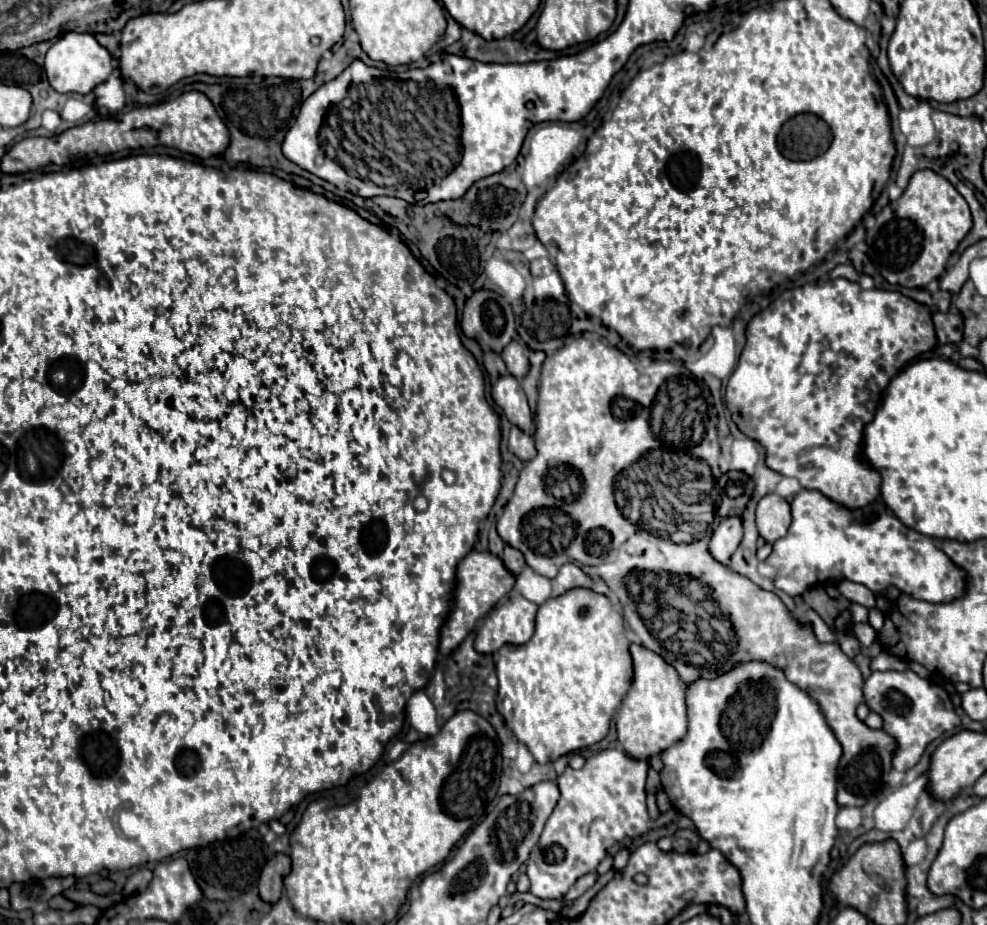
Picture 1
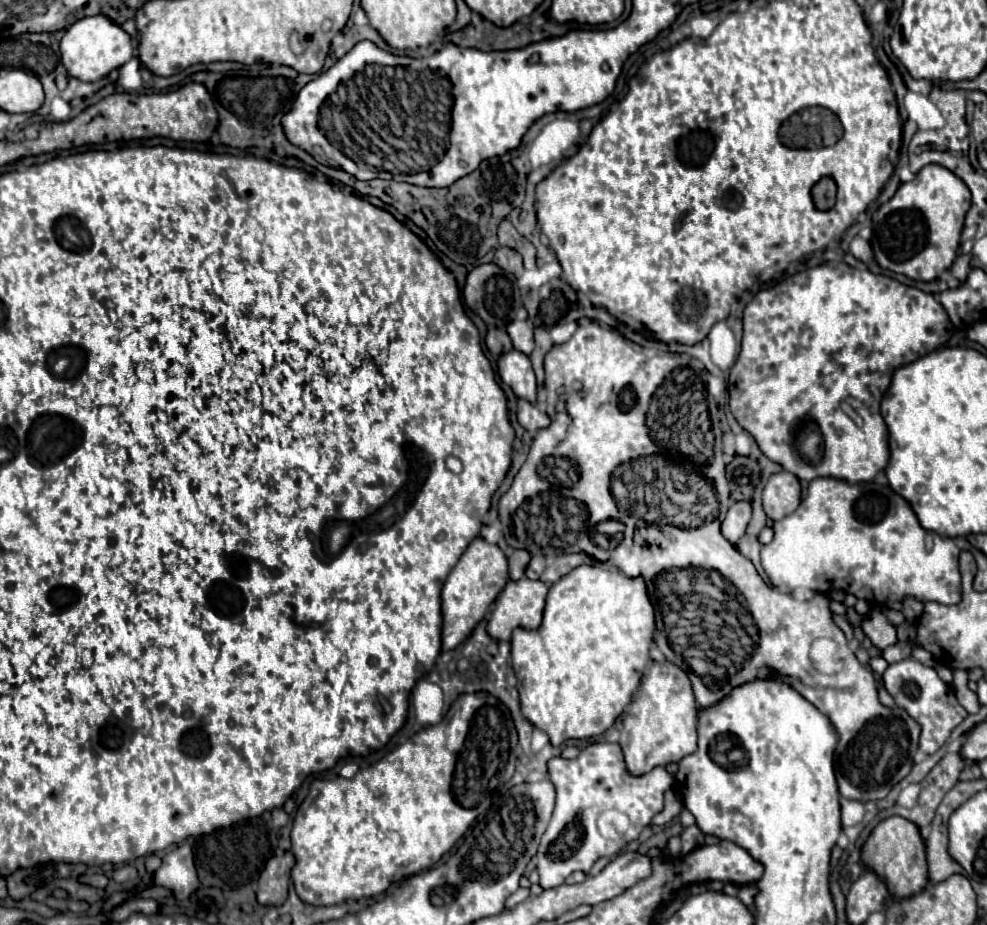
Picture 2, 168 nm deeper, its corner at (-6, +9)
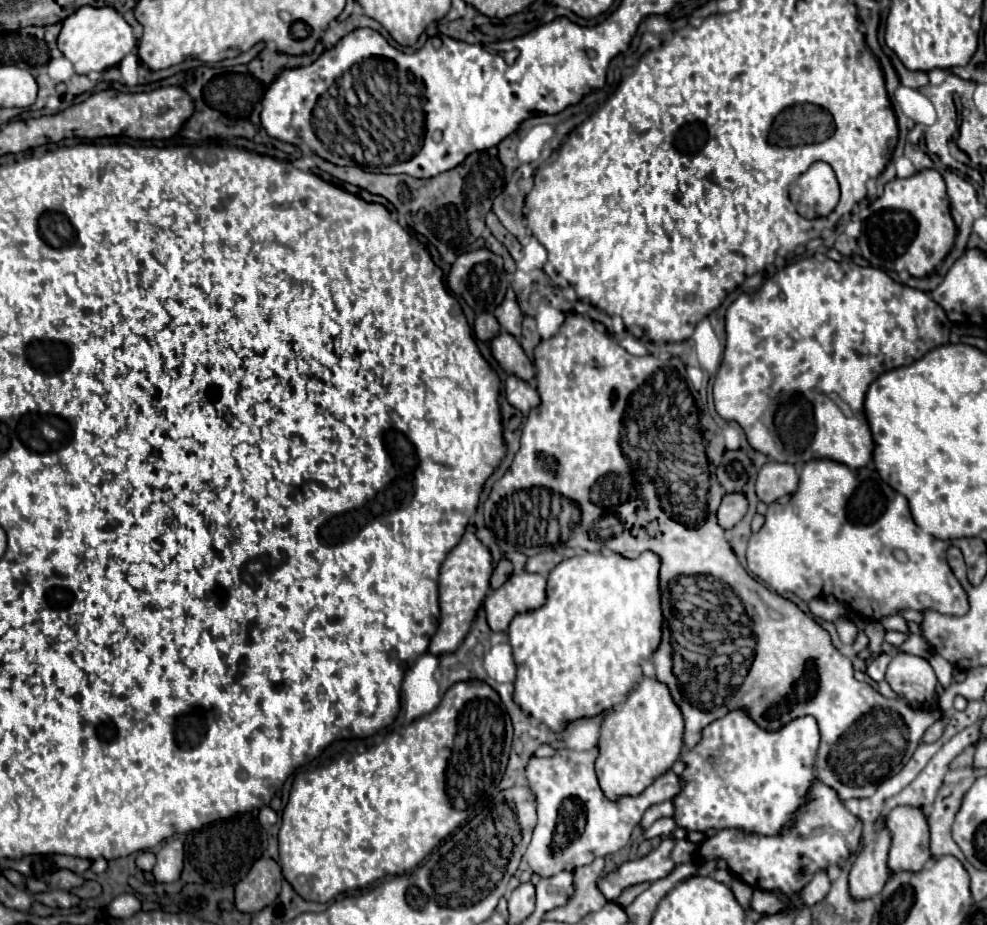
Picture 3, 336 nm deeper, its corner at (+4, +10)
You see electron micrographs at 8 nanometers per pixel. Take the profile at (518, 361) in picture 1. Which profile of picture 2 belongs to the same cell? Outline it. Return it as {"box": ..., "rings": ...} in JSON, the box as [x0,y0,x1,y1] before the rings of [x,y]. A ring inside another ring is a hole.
{"box":[507,321,535,355],"rings":[[[513,321],[507,325],[507,333],[513,341],[513,347],[525,355],[531,355],[535,343],[533,343],[533,327],[527,321]]]}

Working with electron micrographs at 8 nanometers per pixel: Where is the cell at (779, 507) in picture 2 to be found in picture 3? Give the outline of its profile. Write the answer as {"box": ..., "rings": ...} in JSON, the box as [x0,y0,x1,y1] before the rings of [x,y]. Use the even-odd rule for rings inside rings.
{"box":[757,462,797,504],"rings":[[[767,462],[757,476],[757,498],[765,504],[773,504],[779,498],[793,494],[797,486],[797,472],[791,464],[779,464],[779,462]]]}

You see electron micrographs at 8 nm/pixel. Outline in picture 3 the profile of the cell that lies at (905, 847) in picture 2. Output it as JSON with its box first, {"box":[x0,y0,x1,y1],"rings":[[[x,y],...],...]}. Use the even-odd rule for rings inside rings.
{"box":[885,806,931,874],"rings":[[[897,806],[887,814],[885,826],[891,832],[889,870],[893,874],[923,870],[931,854],[927,850],[927,820],[921,808]]]}

